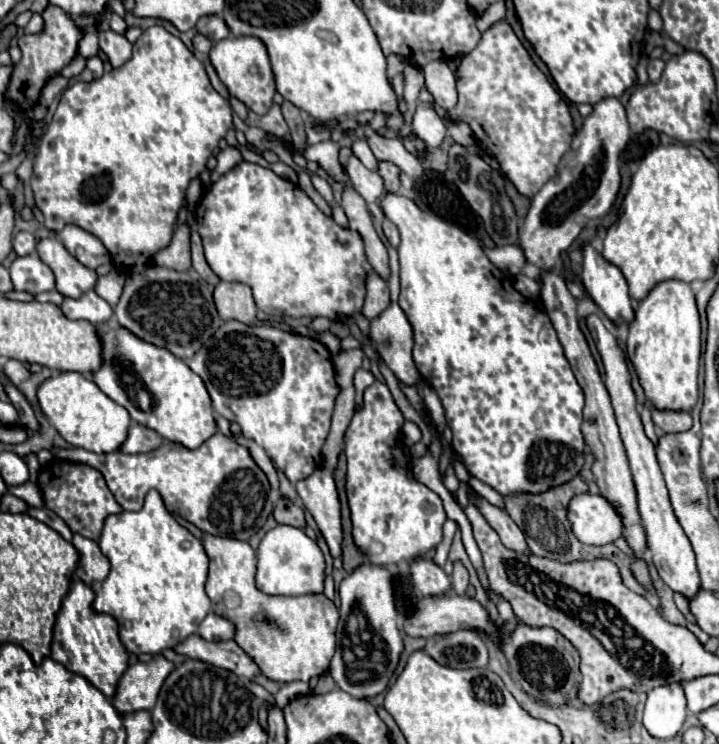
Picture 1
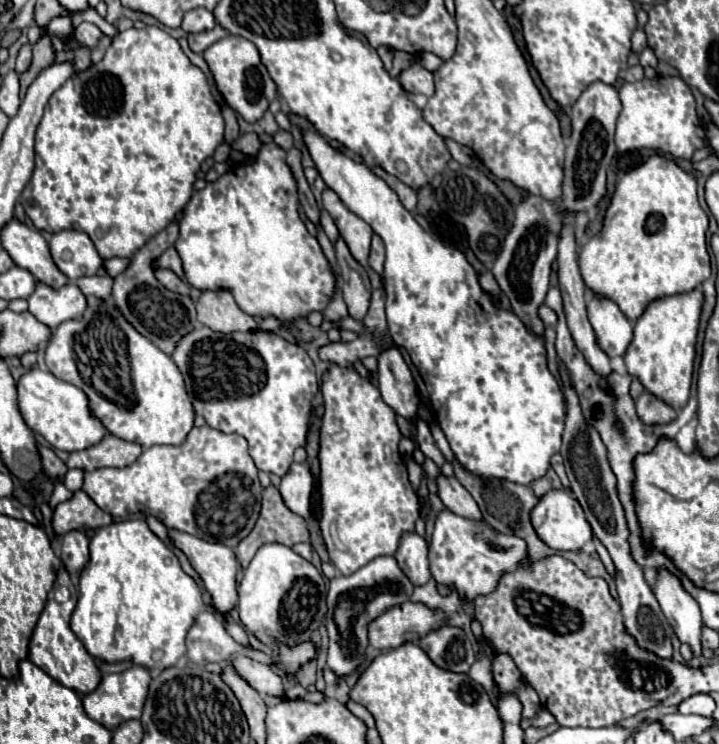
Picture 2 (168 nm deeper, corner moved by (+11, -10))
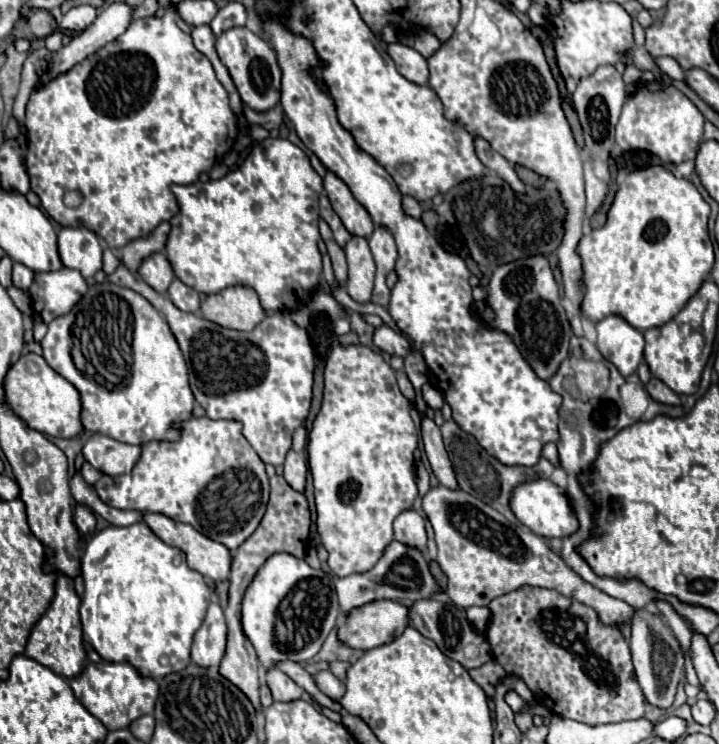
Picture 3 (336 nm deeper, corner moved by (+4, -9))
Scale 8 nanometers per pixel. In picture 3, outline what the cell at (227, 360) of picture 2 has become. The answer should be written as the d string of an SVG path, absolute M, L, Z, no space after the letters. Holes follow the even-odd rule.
M120 265L108 279L116 285L124 285L142 297L146 297L156 309L160 309L166 315L166 321L170 325L172 335L176 337L182 355L186 359L188 371L190 371L190 387L196 397L196 401L206 409L206 415L210 419L230 419L240 421L244 425L244 437L254 447L258 457L264 463L270 463L274 467L282 465L286 459L286 453L292 447L292 435L296 427L300 427L311 408L312 390L314 385L315 352L310 344L308 333L294 325L290 315L286 311L278 311L272 315L266 315L266 319L250 333L226 329L212 321L206 321L202 317L196 317L194 313L184 313L172 305L172 301L160 297L150 285L144 285L134 273L130 273L124 265Z

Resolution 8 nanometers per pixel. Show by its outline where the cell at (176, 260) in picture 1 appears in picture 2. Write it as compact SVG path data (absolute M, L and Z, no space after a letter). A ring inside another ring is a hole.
M157 270L155 272L155 278L167 288L167 290L171 290L171 292L177 292L177 294L183 294L183 296L187 296L189 294L189 284L185 282L185 280L181 280L179 276L175 276L171 270Z

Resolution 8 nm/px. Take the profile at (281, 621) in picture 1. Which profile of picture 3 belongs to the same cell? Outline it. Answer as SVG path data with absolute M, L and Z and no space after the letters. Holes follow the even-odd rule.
M144 513L144 523L146 523L164 543L182 549L182 551L186 553L186 559L188 559L188 567L190 567L190 569L194 569L194 571L198 571L198 573L202 573L204 577L214 579L214 581L224 581L224 579L230 577L232 553L230 553L224 545L220 545L220 543L208 539L206 535L198 533L192 525L172 521L170 517L160 515L160 513Z

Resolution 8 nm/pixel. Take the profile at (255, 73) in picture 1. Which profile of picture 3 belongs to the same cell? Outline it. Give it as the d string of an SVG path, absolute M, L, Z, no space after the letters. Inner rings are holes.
M246 27L228 29L216 41L216 51L220 61L226 65L242 103L254 111L270 111L280 103L280 65L276 61L276 51L256 33Z

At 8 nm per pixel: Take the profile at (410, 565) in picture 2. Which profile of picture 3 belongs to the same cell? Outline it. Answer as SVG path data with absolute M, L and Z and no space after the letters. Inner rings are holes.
M416 509L412 511L404 511L402 515L396 517L394 521L394 539L404 543L404 545L412 545L414 549L420 549L422 553L426 553L426 531L424 531L424 519L418 515Z

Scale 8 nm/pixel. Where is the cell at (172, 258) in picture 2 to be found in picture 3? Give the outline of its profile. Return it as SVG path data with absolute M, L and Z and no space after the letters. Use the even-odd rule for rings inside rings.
M154 253L140 265L140 277L152 289L164 293L176 275L172 273L172 263L168 261L168 257L164 257L164 253Z

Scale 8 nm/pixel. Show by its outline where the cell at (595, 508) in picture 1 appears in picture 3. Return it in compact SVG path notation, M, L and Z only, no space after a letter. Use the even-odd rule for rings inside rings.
M538 479L538 481L518 485L514 489L510 505L512 505L512 511L518 517L518 521L540 537L564 539L578 531L578 519L576 519L576 513L572 511L572 505L568 501L566 493L550 479Z

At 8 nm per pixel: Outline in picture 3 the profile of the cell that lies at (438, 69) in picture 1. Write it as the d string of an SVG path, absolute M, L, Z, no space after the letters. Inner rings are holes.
M392 43L388 45L388 55L396 63L396 69L408 81L418 85L428 85L428 61L418 51L400 43Z

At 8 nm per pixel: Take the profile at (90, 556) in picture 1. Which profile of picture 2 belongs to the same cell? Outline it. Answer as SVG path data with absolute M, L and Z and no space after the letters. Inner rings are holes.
M71 530L63 536L61 560L65 562L71 576L79 576L81 570L85 568L85 564L89 560L89 548L87 546L89 546L89 540L79 530Z

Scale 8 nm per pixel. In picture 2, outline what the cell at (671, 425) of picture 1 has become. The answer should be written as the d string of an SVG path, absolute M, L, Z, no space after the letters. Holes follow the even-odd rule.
M643 392L637 398L637 412L641 414L641 418L645 418L645 422L671 422L677 416L675 408L649 392Z

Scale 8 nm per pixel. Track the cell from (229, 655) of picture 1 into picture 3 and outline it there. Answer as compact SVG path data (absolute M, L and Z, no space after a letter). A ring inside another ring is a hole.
M272 667L262 677L264 677L266 685L270 687L274 701L294 701L294 699L300 699L302 689L288 675L284 675L280 669Z

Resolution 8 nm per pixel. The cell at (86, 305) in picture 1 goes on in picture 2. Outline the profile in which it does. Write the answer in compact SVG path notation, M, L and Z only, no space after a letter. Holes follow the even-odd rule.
M37 282L35 292L27 298L27 302L29 312L49 328L59 326L65 320L81 318L81 310L85 310L85 296L73 282L57 290Z

